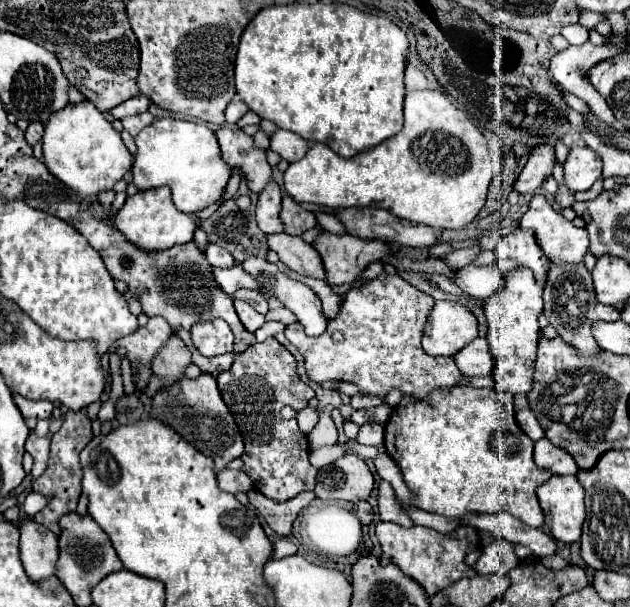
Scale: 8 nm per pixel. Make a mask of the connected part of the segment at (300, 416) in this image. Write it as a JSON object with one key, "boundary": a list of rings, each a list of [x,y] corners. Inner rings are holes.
{"boundary":[[[307,407],[297,413],[296,419],[301,432],[309,434],[317,424],[318,414],[316,410],[313,411],[311,407]]]}

